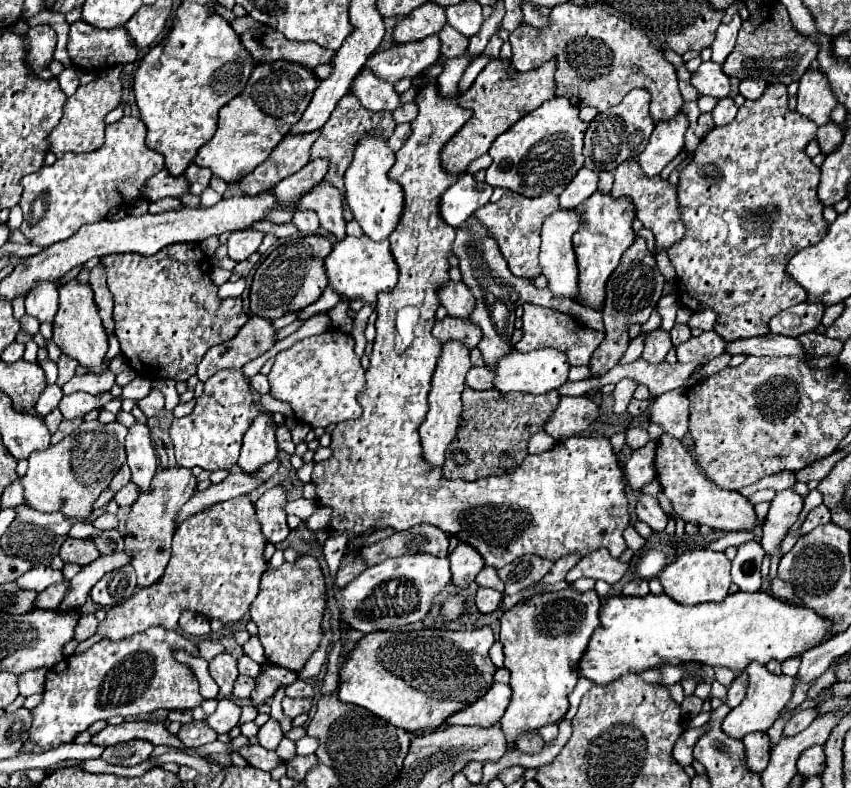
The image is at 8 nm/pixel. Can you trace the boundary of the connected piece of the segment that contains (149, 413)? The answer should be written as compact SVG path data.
M152 390L146 398L138 400L138 406L146 414L146 418L152 418L152 416L156 416L164 408L164 396L162 396L162 392Z

